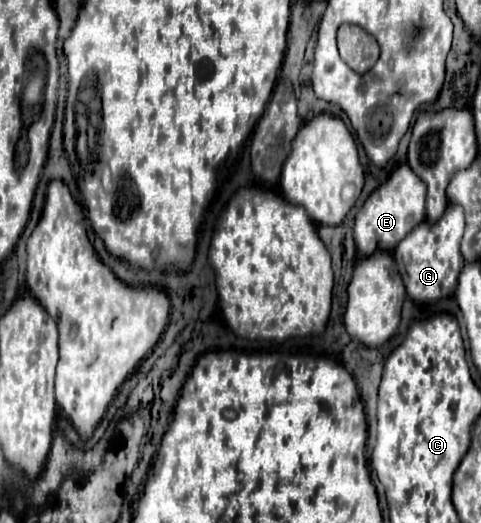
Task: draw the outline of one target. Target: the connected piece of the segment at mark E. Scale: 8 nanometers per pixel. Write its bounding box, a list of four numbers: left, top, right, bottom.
[354,163,426,255]

